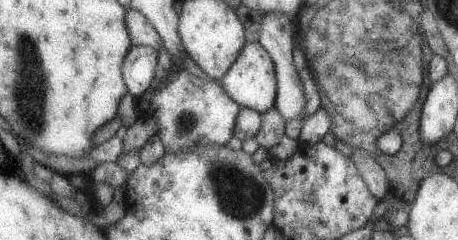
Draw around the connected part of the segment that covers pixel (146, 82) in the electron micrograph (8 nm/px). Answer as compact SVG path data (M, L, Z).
M133 45L127 53L123 76L129 92L139 98L153 84L158 50L145 45Z

